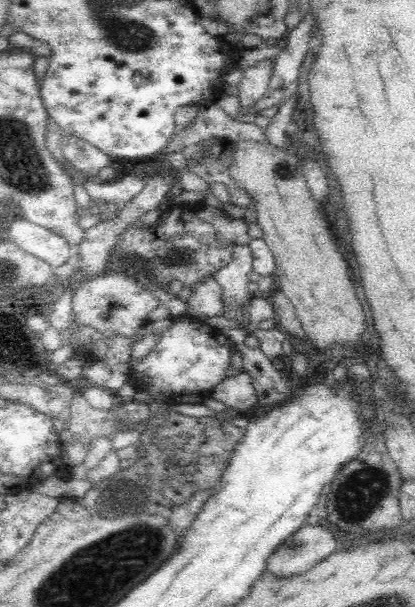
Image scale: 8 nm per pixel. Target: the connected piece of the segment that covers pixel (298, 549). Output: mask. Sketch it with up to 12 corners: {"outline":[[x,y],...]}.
{"outline":[[305,522],[269,556],[267,572],[295,576],[333,554],[331,530]]}

